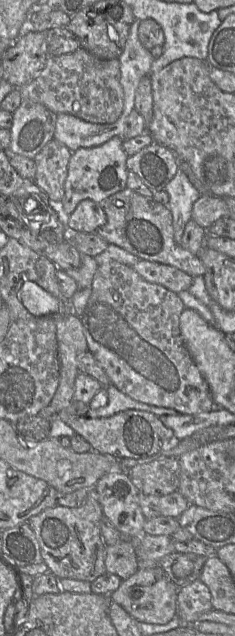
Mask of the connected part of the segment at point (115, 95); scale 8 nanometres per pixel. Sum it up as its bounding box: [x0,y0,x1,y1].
[19,47,124,124]

